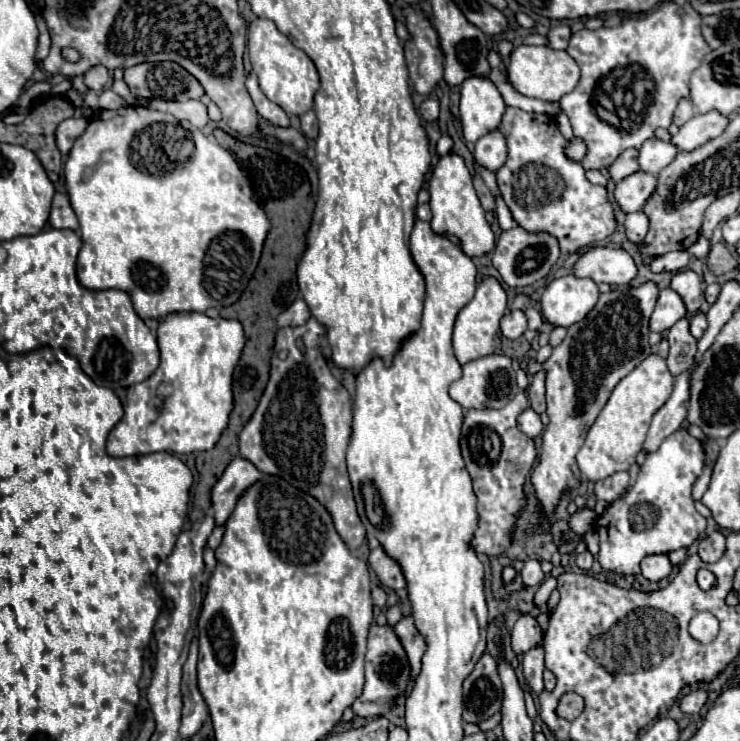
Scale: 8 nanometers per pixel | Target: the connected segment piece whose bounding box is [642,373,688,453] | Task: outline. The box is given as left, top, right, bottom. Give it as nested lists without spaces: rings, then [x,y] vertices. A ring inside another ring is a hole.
[[[682,373],[682,377],[676,377],[674,393],[670,399],[656,411],[648,437],[644,441],[644,453],[654,453],[658,451],[660,443],[678,431],[682,427],[682,421],[686,419],[686,389],[688,389],[688,375]]]

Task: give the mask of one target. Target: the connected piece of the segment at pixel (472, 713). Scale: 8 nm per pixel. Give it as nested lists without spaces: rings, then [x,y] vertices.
[[[484,653],[464,681],[464,721],[482,723],[502,707],[502,681],[498,661]]]

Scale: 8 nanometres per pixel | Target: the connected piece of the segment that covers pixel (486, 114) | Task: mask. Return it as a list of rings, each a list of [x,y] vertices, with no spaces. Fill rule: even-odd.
[[[470,75],[460,91],[460,121],[464,139],[476,143],[482,135],[496,129],[506,105],[496,85],[482,75]]]

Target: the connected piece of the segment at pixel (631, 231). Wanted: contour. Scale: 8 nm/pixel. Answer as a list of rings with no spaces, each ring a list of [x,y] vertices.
[[[644,211],[630,213],[626,217],[626,237],[628,237],[628,241],[632,241],[636,245],[642,245],[644,237],[648,233],[648,227],[650,227],[650,221],[648,221]]]

